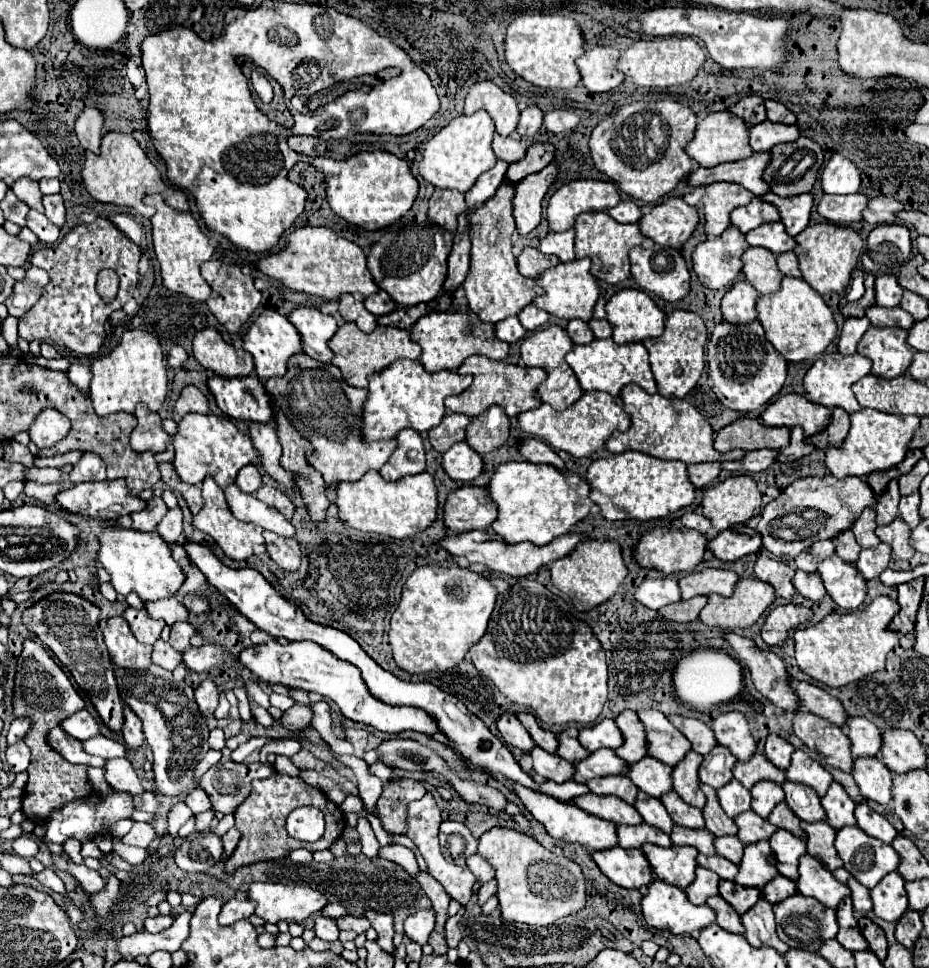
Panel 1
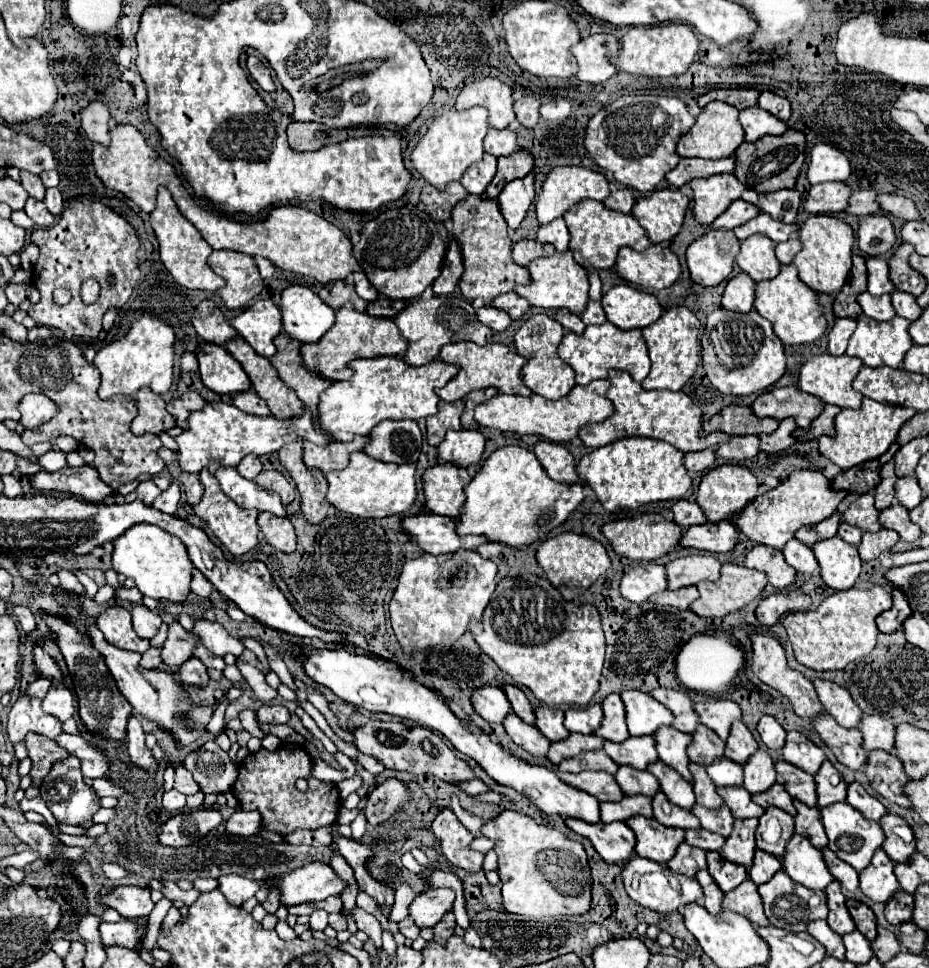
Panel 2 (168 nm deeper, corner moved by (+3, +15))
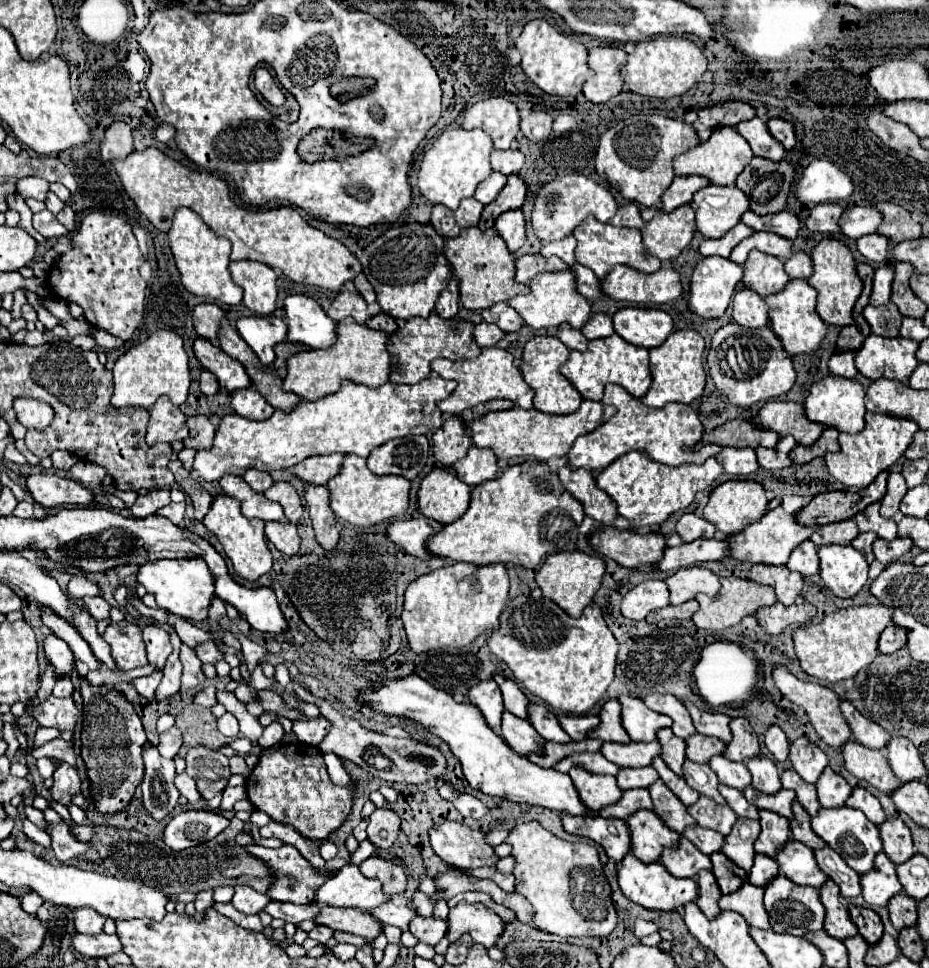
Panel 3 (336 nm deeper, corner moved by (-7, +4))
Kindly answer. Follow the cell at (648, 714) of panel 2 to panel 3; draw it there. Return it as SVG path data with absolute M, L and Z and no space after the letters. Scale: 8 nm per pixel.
M619 697L623 707L623 727L633 741L653 741L661 727L671 727L673 721L667 715L651 711L641 699Z

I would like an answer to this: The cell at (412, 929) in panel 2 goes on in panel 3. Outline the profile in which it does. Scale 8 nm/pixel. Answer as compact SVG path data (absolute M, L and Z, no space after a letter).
M415 917L409 925L409 931L423 943L435 947L447 931L447 923L443 919L423 919L423 917Z

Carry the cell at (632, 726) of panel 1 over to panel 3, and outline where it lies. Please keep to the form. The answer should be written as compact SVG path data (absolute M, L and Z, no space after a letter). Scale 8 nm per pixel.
M617 699L607 701L599 713L601 725L589 733L593 739L613 741L613 743L629 743L627 731L621 727L621 703Z

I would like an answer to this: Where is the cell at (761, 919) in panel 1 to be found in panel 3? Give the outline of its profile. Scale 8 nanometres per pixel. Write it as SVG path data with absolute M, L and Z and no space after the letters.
M745 881L739 891L723 895L719 899L719 907L723 911L741 913L751 927L771 929L769 915L767 915L765 907L763 907L763 889L751 885L749 881Z

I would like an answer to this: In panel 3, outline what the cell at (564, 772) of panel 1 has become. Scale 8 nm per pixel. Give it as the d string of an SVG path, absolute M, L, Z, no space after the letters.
M505 711L503 713L503 723L501 723L501 735L507 741L507 745L517 751L519 755L531 755L531 753L541 753L545 739L533 731L533 725L525 719L517 719L513 713Z

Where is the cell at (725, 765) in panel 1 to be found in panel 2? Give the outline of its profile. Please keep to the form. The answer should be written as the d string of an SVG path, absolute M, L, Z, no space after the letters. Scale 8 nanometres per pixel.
M699 724L697 730L691 734L691 744L687 746L687 756L691 762L697 762L701 766L711 764L717 756L723 756L725 742L707 726Z

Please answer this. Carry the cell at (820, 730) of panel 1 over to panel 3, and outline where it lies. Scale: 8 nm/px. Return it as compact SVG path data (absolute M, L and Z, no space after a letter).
M849 739L839 751L843 755L845 769L857 779L871 783L875 789L891 793L901 785L901 781L893 775L883 751L867 749L853 739Z

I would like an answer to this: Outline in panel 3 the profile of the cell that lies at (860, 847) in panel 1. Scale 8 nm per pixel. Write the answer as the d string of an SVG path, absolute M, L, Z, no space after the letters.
M837 807L837 809L819 809L819 813L811 819L811 827L813 831L817 831L817 835L829 843L829 847L833 851L837 851L841 855L841 859L855 869L859 875L863 875L865 871L871 871L873 867L873 859L877 857L879 851L883 851L883 843L881 843L881 833L877 829L877 825L873 825L861 811L857 809L849 809L849 807Z

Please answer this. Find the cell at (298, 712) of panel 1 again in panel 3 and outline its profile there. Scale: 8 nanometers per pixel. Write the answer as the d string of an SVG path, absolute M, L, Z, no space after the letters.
M273 721L271 725L265 727L265 731L263 731L263 735L259 737L257 743L259 743L263 749L267 749L267 747L271 747L271 745L281 743L283 737L285 737L285 729L283 729L283 725L277 723L277 721Z

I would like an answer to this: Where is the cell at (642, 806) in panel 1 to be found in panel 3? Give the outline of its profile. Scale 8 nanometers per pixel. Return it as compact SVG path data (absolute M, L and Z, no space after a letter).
M641 767L641 769L619 769L617 773L617 785L627 791L627 789L647 789L659 779L657 771L653 767Z

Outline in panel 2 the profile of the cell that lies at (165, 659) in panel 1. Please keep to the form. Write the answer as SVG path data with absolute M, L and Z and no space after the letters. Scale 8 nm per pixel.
M149 648L143 656L141 656L141 668L147 668L147 670L157 670L163 662L161 662L161 656L159 656L161 648Z

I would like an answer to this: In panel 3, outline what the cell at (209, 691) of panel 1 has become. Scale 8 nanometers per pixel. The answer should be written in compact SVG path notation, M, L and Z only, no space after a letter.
M187 645L181 647L181 663L183 663L183 687L185 689L203 687L207 683L207 677L201 669L203 663L195 655L195 651L191 651Z

